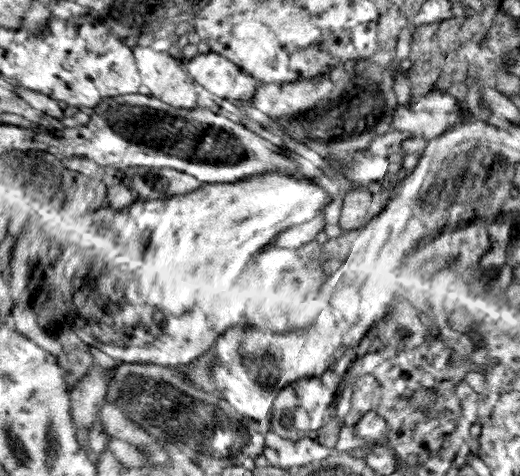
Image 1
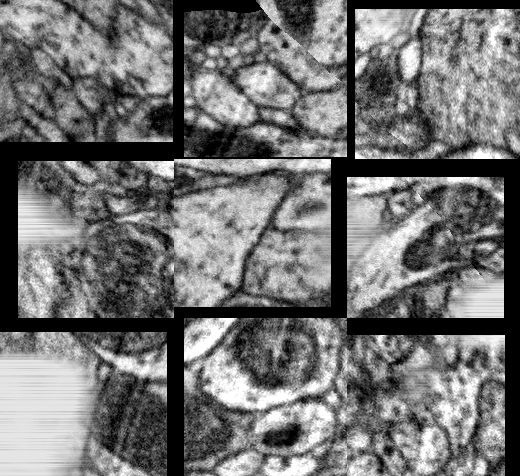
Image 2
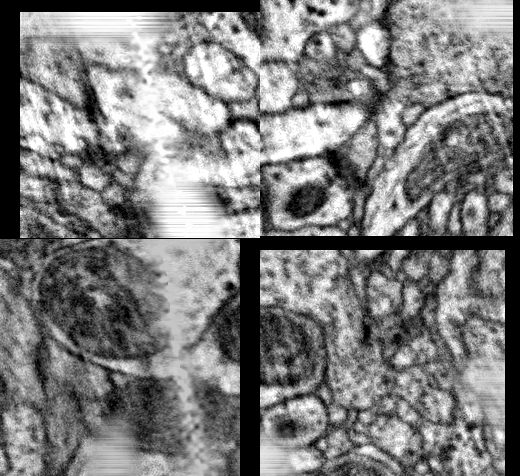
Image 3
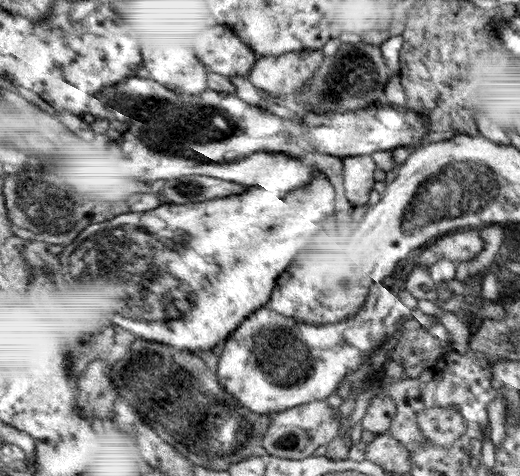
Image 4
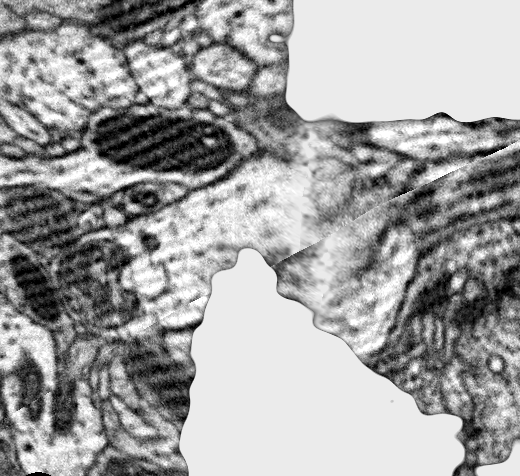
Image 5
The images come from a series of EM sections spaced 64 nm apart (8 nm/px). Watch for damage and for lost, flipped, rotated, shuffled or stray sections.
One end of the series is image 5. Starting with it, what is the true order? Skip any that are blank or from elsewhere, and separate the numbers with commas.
5, 1, 4, 2, 3

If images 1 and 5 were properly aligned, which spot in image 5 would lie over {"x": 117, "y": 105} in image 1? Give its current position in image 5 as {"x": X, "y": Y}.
{"x": 113, "y": 123}

